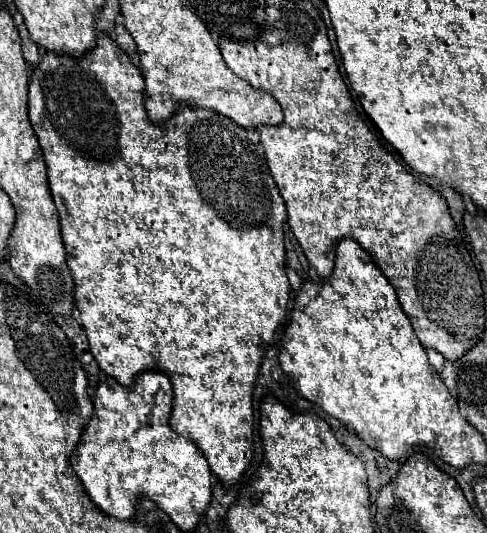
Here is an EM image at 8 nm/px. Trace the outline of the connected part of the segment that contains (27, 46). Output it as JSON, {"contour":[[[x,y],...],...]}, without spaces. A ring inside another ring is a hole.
{"contour":[[[18,25],[18,33],[20,33],[20,37],[22,37],[22,53],[24,53],[26,63],[28,63],[30,67],[38,67],[38,65],[40,65],[40,53],[38,53],[38,47],[30,41],[26,25]]]}

